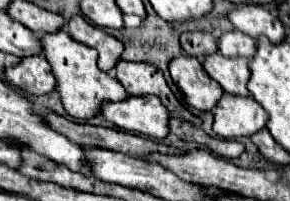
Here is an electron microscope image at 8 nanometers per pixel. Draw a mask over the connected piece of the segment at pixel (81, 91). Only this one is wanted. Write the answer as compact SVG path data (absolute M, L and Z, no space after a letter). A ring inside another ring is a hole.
M59 28L57 32L45 32L39 36L41 40L41 54L45 56L45 60L49 60L51 68L53 68L53 76L57 80L57 92L61 96L61 102L67 110L69 116L85 120L91 118L95 114L99 114L99 106L103 100L123 100L127 98L125 88L107 72L101 72L97 68L97 52L89 46L83 44L75 44L75 40L71 36L67 36L67 32L63 28Z

